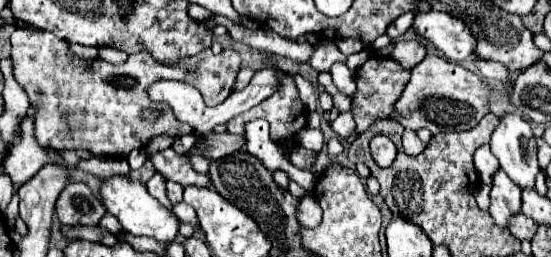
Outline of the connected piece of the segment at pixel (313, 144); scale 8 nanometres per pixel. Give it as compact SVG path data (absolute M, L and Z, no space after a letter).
M305 126L297 134L297 144L303 148L309 148L309 150L321 150L323 148L323 134L321 134L321 130Z

